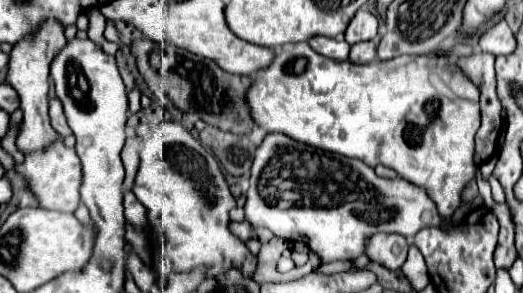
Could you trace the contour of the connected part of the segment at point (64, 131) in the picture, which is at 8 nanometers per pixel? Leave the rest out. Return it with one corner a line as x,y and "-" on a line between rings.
50,92
50,120
52,120
52,126
66,138
66,136
72,136
70,132
70,126
66,124
66,116
62,112
62,102
54,96
54,92

